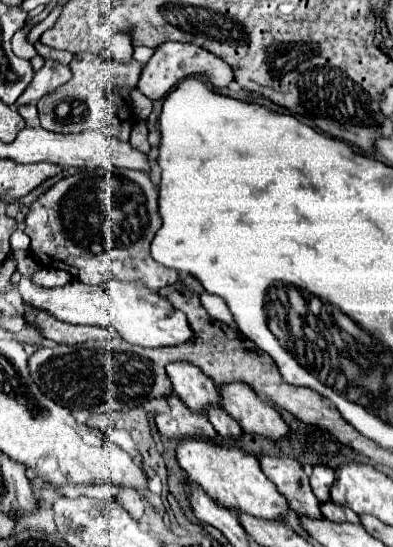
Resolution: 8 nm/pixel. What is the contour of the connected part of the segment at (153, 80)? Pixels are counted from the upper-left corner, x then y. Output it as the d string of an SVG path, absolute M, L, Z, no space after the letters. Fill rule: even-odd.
M166 42L162 46L156 48L154 56L148 60L148 64L142 68L140 74L140 82L138 82L138 90L150 98L150 100L160 100L164 98L180 80L188 78L188 76L200 76L206 78L214 88L224 88L234 80L232 68L222 62L220 58L216 58L214 54L210 54L208 50L194 46L194 44L182 44L182 42Z

